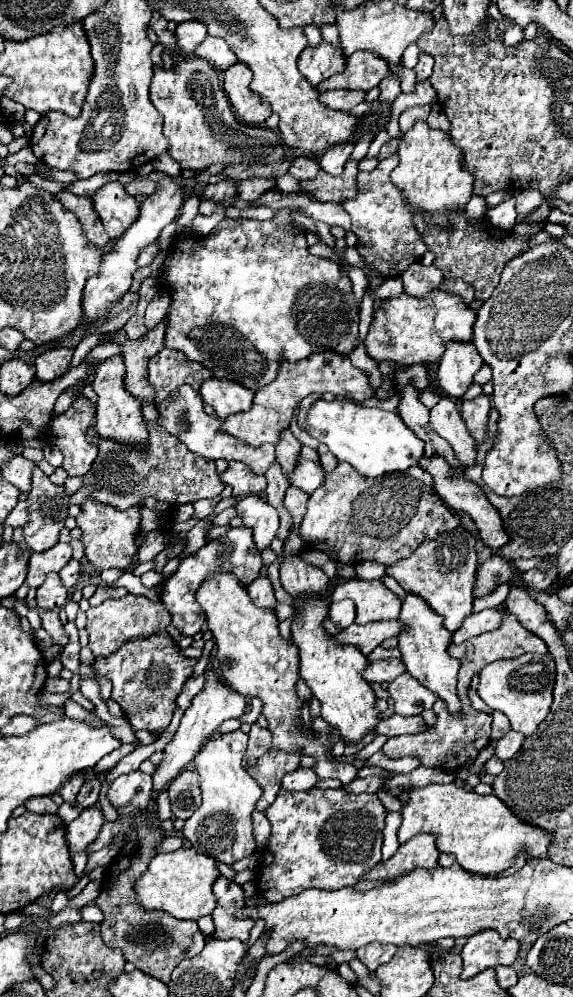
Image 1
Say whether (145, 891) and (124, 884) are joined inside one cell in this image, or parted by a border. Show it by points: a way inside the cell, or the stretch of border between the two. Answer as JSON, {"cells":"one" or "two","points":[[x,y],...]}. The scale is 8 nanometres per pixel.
{"cells":"two","points":[[157,853],[149,861],[146,871],[134,884],[136,904],[147,911],[167,912],[178,920],[197,921]]}

